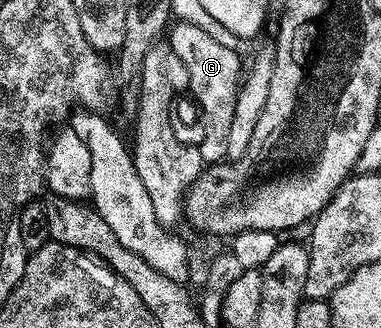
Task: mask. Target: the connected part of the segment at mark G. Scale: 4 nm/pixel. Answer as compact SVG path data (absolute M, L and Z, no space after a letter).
M179 21L172 24L169 29L169 44L174 49L180 59L184 61L185 67L188 69L188 83L190 85L189 93L198 105L198 112L201 114L204 137L198 144L200 151L203 153L204 162L211 163L216 160L215 153L226 155L229 151L229 131L233 124L233 111L237 107L237 95L241 84L241 69L239 73L239 57L234 53L232 46L226 46L217 43L216 40L209 35L209 31L201 31L201 27L197 27L188 21Z

